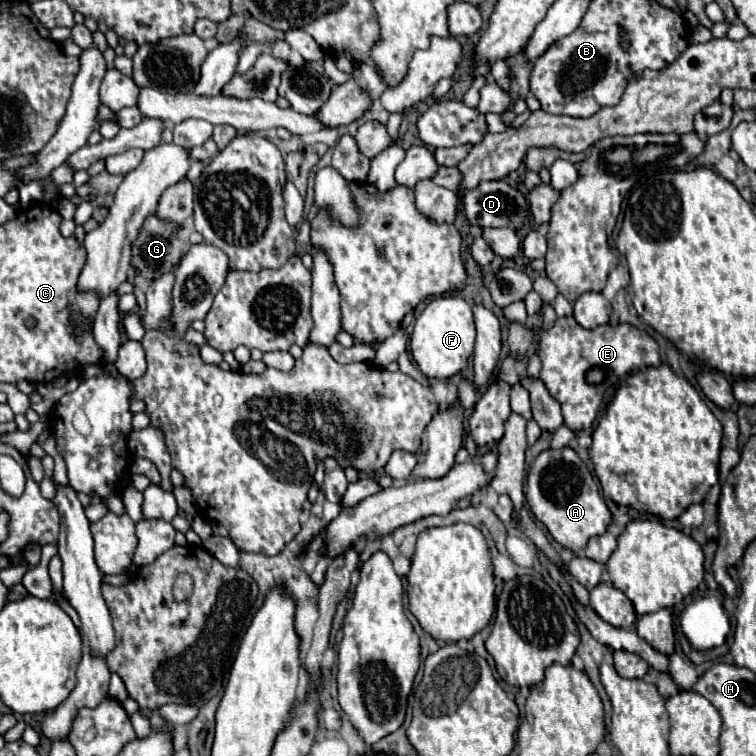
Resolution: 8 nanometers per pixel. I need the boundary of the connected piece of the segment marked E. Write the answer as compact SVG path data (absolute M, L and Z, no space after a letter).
M571 316L559 318L551 330L541 332L537 352L543 362L539 378L545 382L551 396L559 400L565 424L571 430L591 428L601 408L607 380L619 380L635 368L663 364L659 346L647 332L631 324L603 324L595 330L585 330L579 328Z

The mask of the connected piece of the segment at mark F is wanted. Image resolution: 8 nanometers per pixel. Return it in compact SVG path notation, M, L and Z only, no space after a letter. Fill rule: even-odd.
M435 296L415 320L411 354L427 378L451 378L469 366L475 346L475 324L471 306L461 296Z

